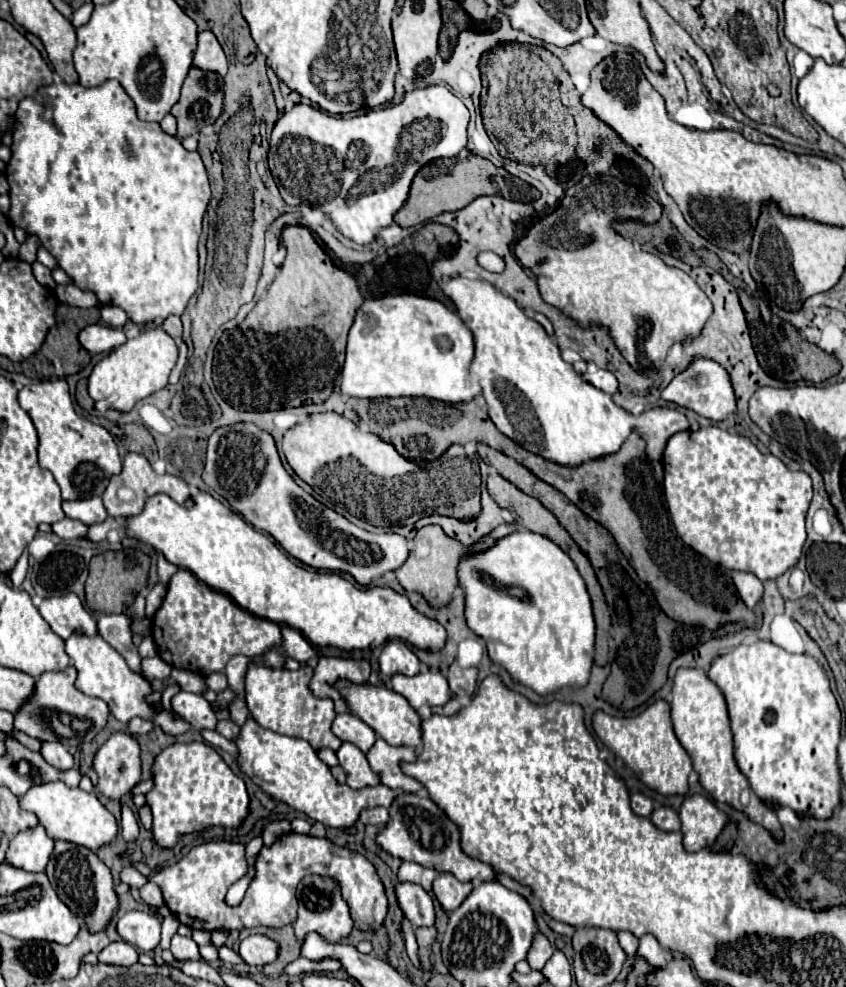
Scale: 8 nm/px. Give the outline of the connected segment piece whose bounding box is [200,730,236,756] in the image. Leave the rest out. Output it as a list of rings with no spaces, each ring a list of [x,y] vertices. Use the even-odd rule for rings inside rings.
[[[200,730],[200,734],[202,734],[202,738],[208,742],[208,744],[214,744],[214,746],[220,746],[220,748],[224,748],[226,752],[230,752],[232,756],[236,754],[236,746],[230,742],[230,740],[226,740],[226,738],[222,738],[218,732],[214,732],[214,730]]]

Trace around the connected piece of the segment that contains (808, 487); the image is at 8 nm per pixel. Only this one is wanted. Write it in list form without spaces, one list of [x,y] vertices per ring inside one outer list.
[[[706,426],[706,428],[700,428],[698,432],[678,432],[674,434],[670,440],[668,440],[668,446],[664,450],[664,458],[662,458],[662,464],[664,464],[664,494],[666,494],[666,502],[668,502],[668,510],[670,510],[670,518],[672,518],[672,524],[678,532],[678,536],[690,546],[694,548],[698,554],[702,554],[704,558],[708,558],[710,562],[715,563],[719,568],[722,568],[728,576],[728,580],[731,580],[731,573],[733,571],[738,572],[750,572],[754,574],[756,578],[760,580],[770,580],[770,578],[778,578],[782,576],[788,568],[796,566],[800,554],[802,554],[802,546],[804,546],[804,540],[806,540],[806,528],[804,528],[804,518],[806,518],[806,512],[808,512],[808,504],[812,500],[812,480],[806,472],[792,472],[786,468],[786,464],[772,456],[772,454],[762,454],[748,438],[744,436],[738,436],[738,434],[730,434],[722,428],[716,428],[716,426]]]

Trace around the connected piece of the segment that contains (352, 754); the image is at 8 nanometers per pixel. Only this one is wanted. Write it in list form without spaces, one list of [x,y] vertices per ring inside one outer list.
[[[344,742],[342,748],[336,752],[340,766],[346,770],[348,776],[348,786],[350,788],[364,788],[364,786],[376,786],[380,782],[380,776],[372,772],[368,766],[366,756],[354,746]]]

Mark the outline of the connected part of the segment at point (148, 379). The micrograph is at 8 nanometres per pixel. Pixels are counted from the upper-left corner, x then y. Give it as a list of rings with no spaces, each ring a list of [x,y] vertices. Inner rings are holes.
[[[162,328],[140,332],[140,336],[128,340],[126,344],[114,348],[108,358],[102,358],[88,380],[88,392],[92,400],[114,398],[110,408],[118,412],[130,412],[136,402],[148,398],[150,394],[166,388],[168,376],[178,360],[178,346],[174,338]]]

